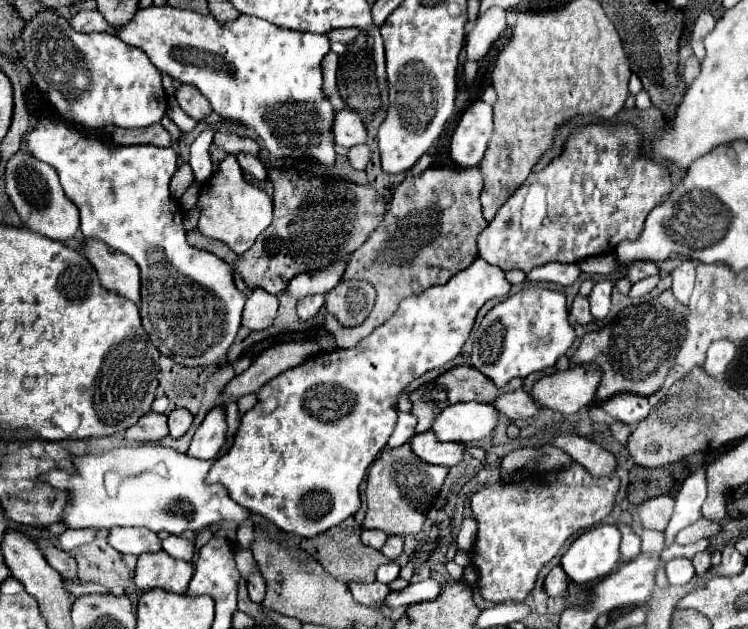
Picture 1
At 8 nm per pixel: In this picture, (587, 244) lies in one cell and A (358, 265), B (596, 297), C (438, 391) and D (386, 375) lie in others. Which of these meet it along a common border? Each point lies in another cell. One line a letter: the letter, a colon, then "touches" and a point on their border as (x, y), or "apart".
A: touches (477, 239)
B: apart
C: apart
D: touches (491, 264)

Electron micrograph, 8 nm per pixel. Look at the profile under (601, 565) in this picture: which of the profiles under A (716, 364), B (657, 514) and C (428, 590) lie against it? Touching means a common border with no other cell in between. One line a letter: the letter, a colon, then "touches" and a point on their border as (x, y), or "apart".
A: apart
B: apart
C: apart

